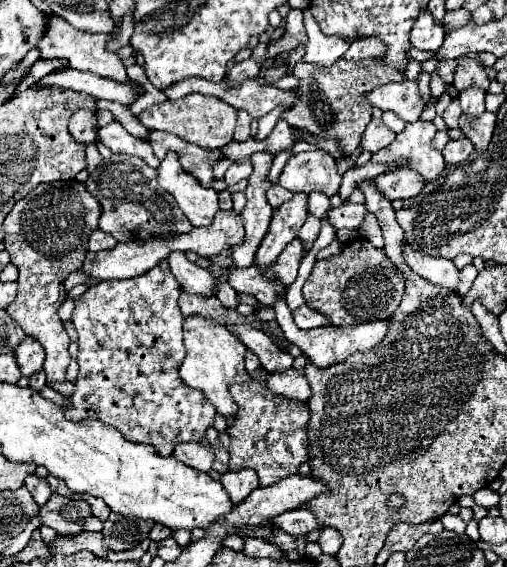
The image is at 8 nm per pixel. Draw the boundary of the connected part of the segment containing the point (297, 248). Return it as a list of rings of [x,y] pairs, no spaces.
[[[295,237],[287,247],[285,251],[279,255],[279,261],[275,261],[269,271],[265,271],[265,277],[271,277],[275,275],[285,287],[289,287],[295,277],[297,277],[297,271],[299,271],[299,263],[301,263],[301,257],[303,257],[303,243]]]

